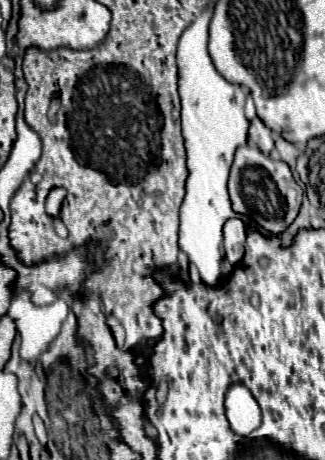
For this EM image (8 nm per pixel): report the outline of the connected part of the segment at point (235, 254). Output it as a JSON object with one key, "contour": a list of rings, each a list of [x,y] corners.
{"contour":[[[232,217],[224,223],[224,249],[226,249],[226,259],[236,265],[244,257],[244,241],[246,241],[246,225],[242,219]]]}

